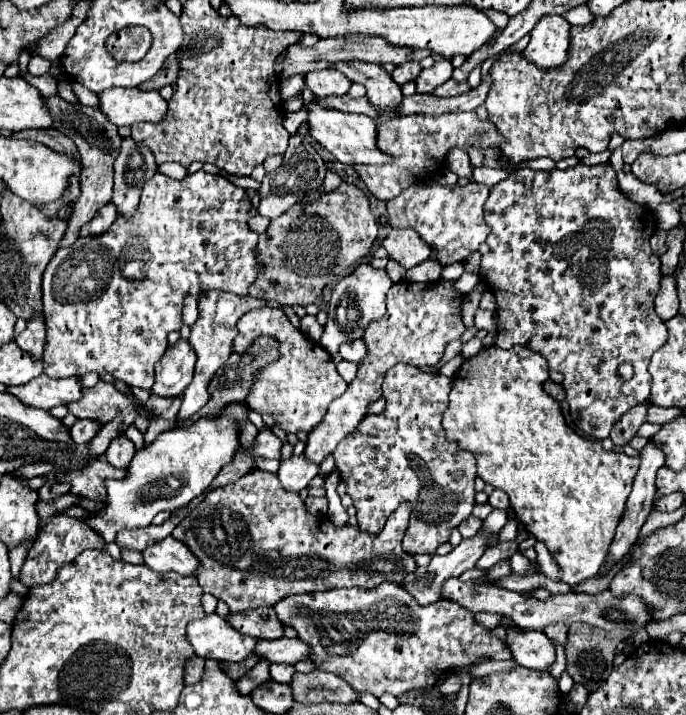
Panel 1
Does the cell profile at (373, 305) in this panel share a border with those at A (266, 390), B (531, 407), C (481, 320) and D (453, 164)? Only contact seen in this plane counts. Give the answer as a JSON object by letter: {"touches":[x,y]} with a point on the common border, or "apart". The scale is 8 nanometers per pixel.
{"A":{"touches":[325,348]},"B":"apart","C":"apart","D":"apart"}

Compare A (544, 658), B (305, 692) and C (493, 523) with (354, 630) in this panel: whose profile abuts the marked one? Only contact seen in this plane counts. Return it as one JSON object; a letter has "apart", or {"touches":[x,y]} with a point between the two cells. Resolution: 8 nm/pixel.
{"A":{"touches":[507,649]},"B":{"touches":[340,677]},"C":{"touches":[415,598]}}

